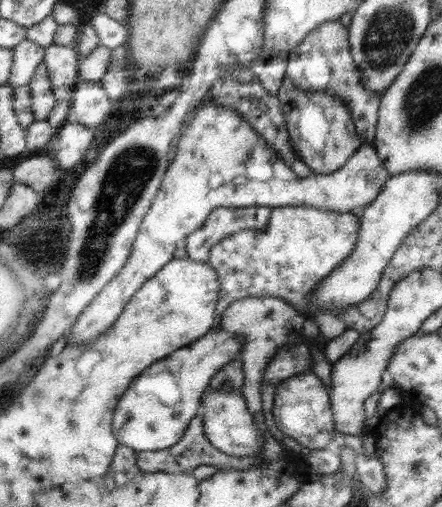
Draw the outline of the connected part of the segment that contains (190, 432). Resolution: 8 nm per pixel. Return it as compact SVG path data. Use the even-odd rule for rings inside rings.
M196 414L185 431L185 434L180 438L180 441L173 446L168 446L163 450L140 451L135 452L135 462L141 472L156 473L166 472L171 474L185 473L191 475L192 471L201 465L216 466L221 470L249 470L253 465L261 464L261 457L254 455L253 457L233 457L227 455L220 450L217 450L205 436L204 424L201 414Z

